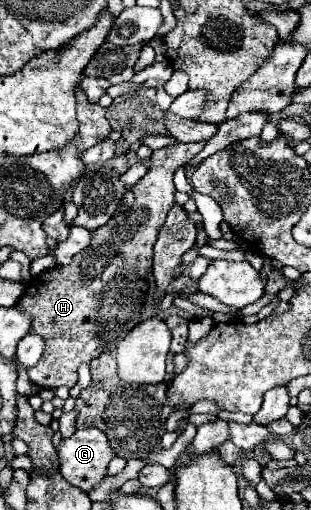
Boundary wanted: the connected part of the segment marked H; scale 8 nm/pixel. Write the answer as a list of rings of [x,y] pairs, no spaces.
[[[204,142],[170,144],[154,150],[148,162],[148,174],[132,186],[134,204],[114,214],[102,228],[96,228],[88,248],[78,252],[72,264],[46,270],[26,284],[26,292],[16,308],[30,314],[30,332],[44,338],[44,354],[38,364],[28,370],[32,384],[52,390],[60,386],[72,388],[76,384],[76,370],[82,362],[88,364],[104,352],[114,352],[118,340],[142,322],[152,248],[174,204],[174,172],[182,164],[188,164],[202,146]]]

